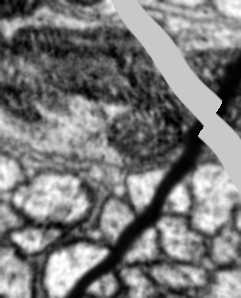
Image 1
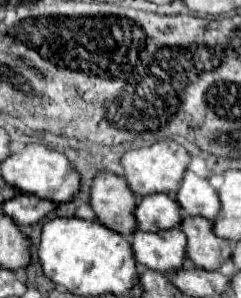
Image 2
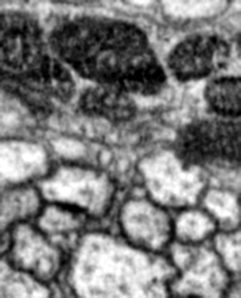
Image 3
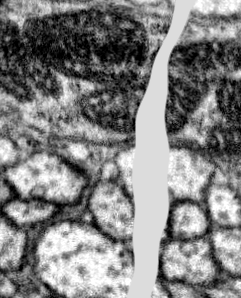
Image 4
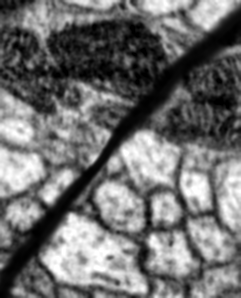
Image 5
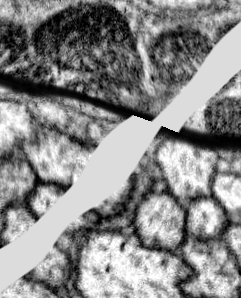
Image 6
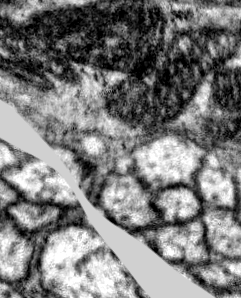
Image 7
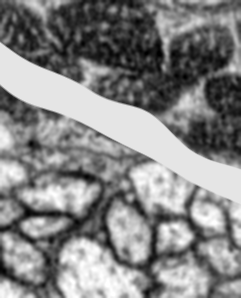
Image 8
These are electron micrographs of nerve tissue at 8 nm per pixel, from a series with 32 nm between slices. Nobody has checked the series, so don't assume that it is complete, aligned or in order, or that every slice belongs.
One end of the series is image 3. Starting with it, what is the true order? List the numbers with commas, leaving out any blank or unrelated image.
3, 6, 8, 5, 4, 7, 1, 2

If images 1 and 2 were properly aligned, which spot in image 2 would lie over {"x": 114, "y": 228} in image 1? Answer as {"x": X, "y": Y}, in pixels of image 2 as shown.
{"x": 109, "y": 207}

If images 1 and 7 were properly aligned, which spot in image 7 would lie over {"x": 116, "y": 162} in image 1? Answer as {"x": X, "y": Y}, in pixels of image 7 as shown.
{"x": 117, "y": 134}

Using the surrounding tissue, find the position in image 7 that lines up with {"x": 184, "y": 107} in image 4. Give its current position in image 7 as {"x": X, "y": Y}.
{"x": 180, "y": 96}

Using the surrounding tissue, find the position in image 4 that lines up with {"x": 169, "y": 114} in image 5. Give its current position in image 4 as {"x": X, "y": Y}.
{"x": 206, "y": 136}

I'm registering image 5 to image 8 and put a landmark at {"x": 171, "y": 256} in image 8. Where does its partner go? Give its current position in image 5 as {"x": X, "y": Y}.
{"x": 168, "y": 231}

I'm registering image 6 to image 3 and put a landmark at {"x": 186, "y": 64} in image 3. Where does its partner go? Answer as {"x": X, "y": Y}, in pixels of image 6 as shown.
{"x": 170, "y": 62}

